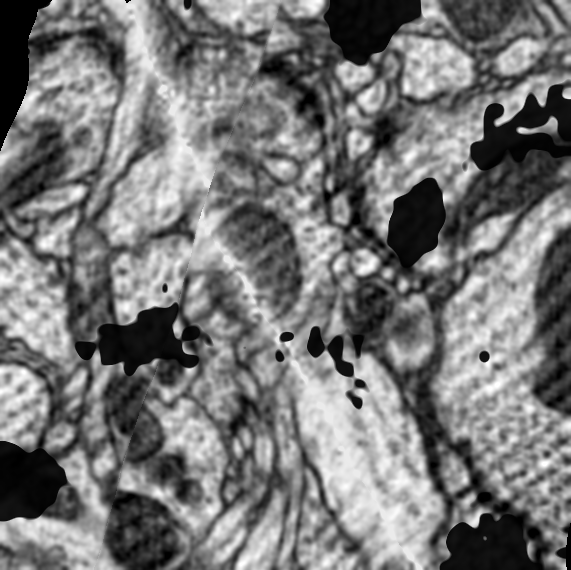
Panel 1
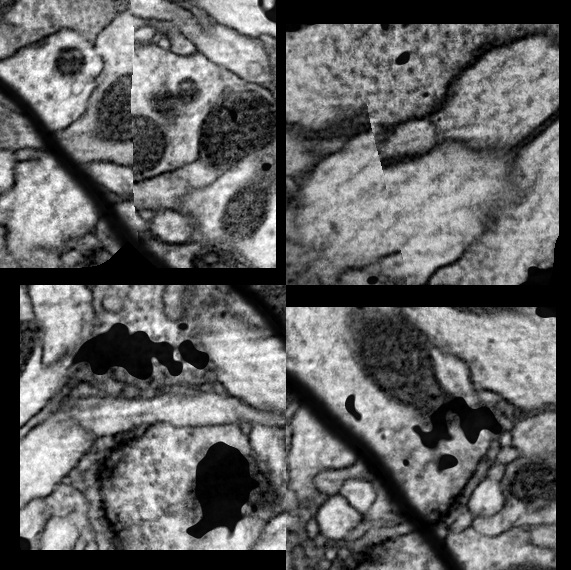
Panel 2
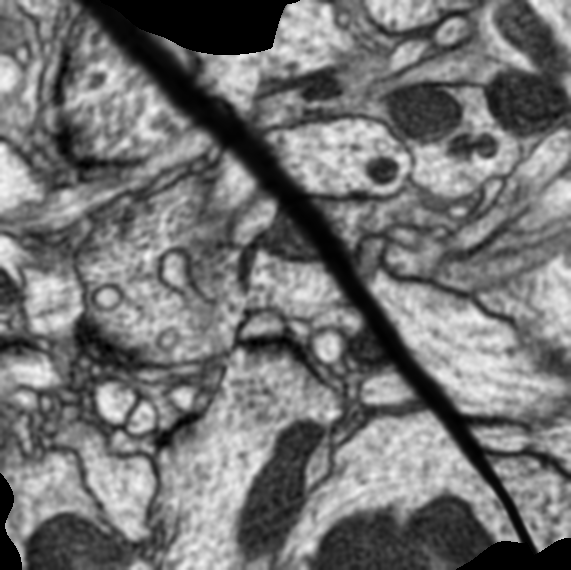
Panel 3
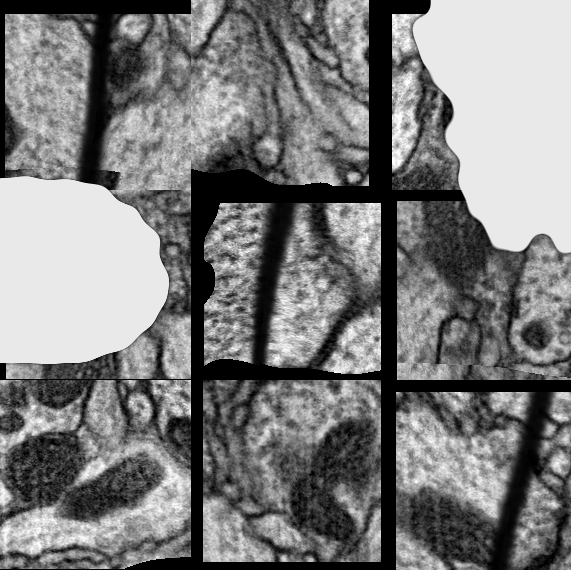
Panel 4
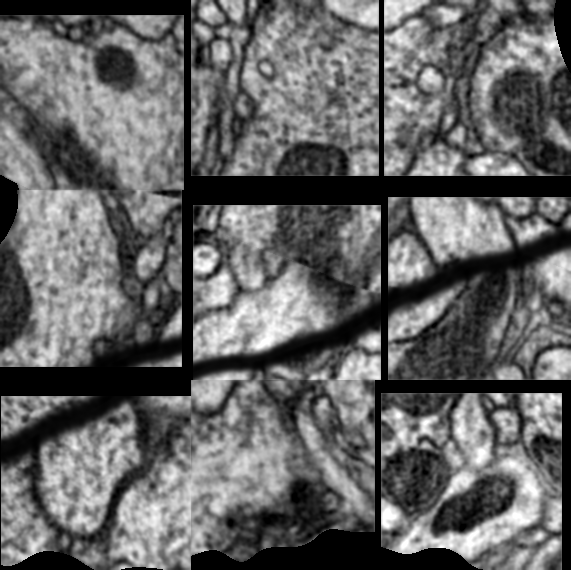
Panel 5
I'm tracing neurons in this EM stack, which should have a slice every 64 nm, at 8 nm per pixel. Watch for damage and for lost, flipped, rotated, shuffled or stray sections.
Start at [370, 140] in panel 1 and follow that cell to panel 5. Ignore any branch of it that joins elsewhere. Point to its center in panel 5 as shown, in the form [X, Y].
[222, 55]

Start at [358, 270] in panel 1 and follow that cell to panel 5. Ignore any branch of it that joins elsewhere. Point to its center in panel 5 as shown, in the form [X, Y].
[200, 261]

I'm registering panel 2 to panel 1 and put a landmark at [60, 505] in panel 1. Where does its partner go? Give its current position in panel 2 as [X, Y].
[251, 205]

